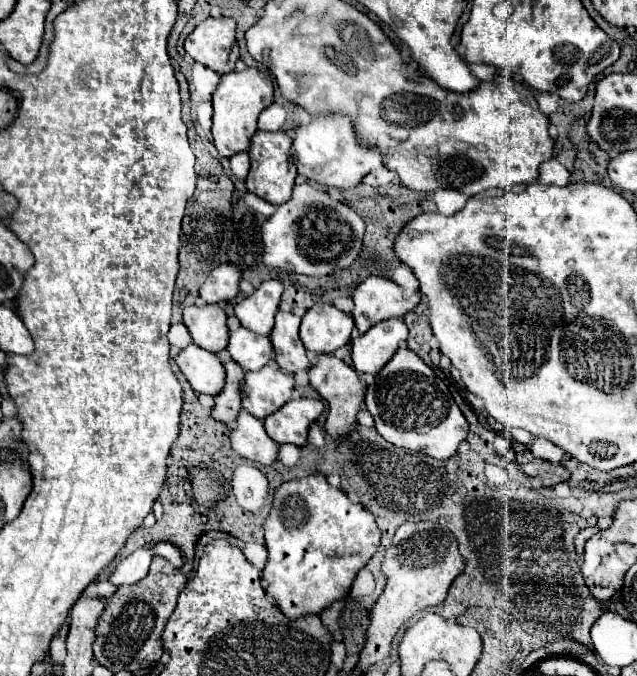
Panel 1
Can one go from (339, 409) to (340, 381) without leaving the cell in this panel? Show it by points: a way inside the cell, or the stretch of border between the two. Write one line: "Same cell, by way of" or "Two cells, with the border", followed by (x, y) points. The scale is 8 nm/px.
Same cell, by way of (344, 395)

